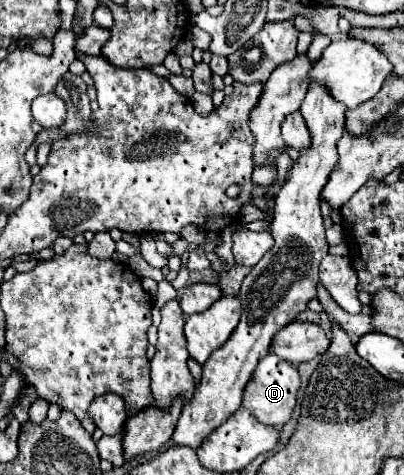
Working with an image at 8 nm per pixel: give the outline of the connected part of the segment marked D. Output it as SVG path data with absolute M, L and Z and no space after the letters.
M268 353L266 357L262 357L258 361L256 371L252 373L252 379L248 381L246 389L244 389L244 401L242 407L248 409L258 421L266 423L266 425L274 425L274 427L282 427L284 423L290 421L294 407L296 407L296 397L298 397L298 389L300 389L300 375L298 369L294 365L290 365L288 361L280 359L274 353Z

